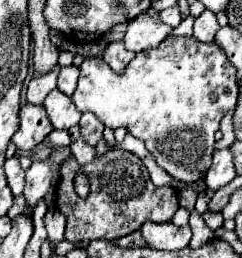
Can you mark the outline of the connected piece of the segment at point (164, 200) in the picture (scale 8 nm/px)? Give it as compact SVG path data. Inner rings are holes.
M112 149L104 155L98 155L90 165L82 167L76 159L70 159L60 167L60 181L56 185L56 207L66 217L68 241L114 241L140 229L140 225L146 221L168 223L178 211L178 193L172 187L156 187L150 181L146 165L134 153ZM78 173L84 173L90 181L88 197L76 195L74 177Z

